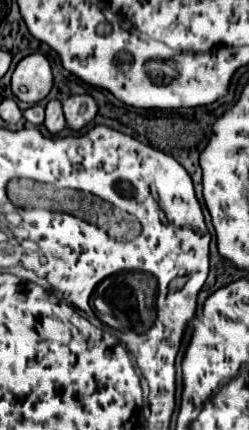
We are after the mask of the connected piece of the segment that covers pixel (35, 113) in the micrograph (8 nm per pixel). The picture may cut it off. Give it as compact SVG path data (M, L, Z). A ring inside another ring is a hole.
M41 104L31 106L31 108L27 108L27 110L23 112L23 116L25 116L25 120L29 120L31 124L39 126L39 124L43 124L43 106L41 106Z

